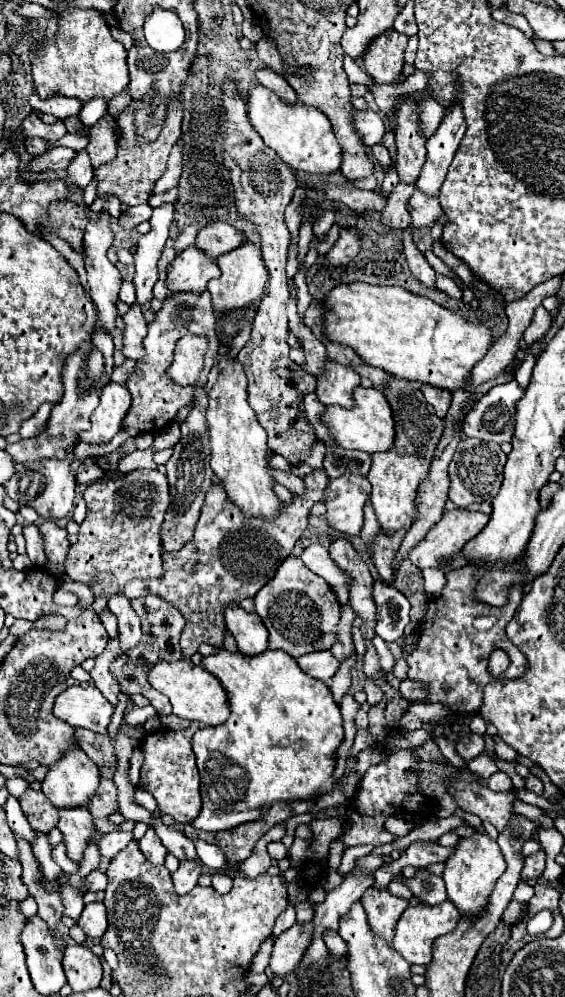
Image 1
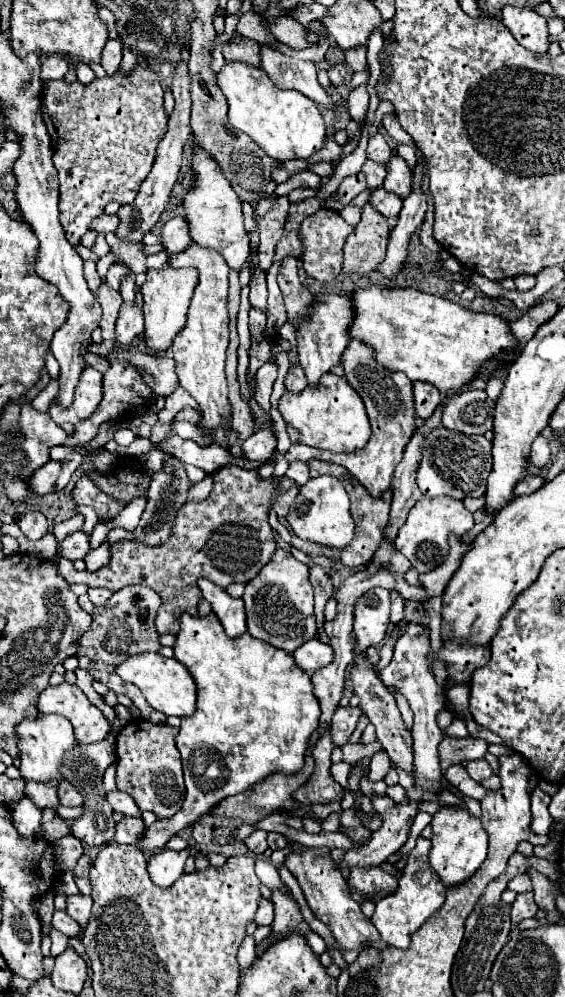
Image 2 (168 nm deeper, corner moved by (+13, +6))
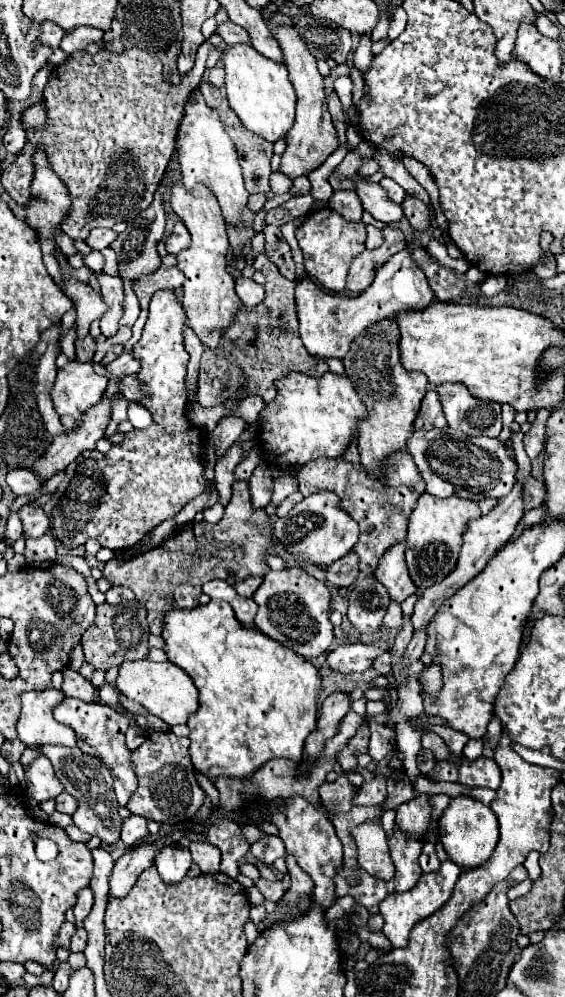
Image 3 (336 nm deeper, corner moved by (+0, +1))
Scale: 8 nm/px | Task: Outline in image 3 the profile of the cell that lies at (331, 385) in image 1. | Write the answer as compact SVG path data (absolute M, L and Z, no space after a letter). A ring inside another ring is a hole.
M408 249L396 253L384 267L378 269L374 283L360 293L358 297L336 297L326 291L322 291L308 275L302 279L296 279L296 313L300 321L300 337L308 353L316 359L342 359L344 353L348 353L350 343L354 337L358 337L368 325L372 325L378 319L392 317L396 313L406 311L420 311L426 309L434 301L432 289L428 289L428 281L424 281L424 273L412 265L412 259L408 257Z

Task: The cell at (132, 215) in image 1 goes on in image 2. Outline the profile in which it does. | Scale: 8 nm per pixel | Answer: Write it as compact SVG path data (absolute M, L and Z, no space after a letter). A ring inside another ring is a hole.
M101 214L91 222L91 230L99 232L99 234L107 234L107 232L115 232L119 226L119 216L117 214Z

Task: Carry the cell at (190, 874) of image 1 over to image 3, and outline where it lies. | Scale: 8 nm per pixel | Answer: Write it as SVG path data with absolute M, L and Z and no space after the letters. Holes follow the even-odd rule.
M172 843L156 853L154 865L164 881L178 883L186 877L188 869L192 865L192 857L186 847L182 847L180 843Z

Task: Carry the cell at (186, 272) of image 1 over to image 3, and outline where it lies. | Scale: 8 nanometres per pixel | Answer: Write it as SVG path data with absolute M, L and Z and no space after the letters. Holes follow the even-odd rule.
M158 291L158 293L152 297L152 301L150 301L150 315L148 315L148 321L146 321L146 325L144 325L144 333L142 333L140 341L138 341L138 343L134 345L134 349L132 349L134 357L140 361L138 383L142 385L142 393L146 395L146 397L144 397L142 401L138 401L138 403L144 405L144 407L152 413L154 423L152 423L150 427L146 427L146 429L132 429L130 433L126 433L126 437L124 437L122 443L112 445L112 449L110 449L108 453L104 453L104 459L100 459L100 461L94 461L94 459L90 459L90 461L88 461L88 459L78 461L76 475L72 477L72 481L70 481L70 485L66 487L64 495L60 497L58 505L52 509L52 523L50 523L50 525L52 525L52 535L54 535L66 549L76 549L76 547L84 545L88 539L96 539L102 547L108 547L108 549L112 549L112 551L130 549L132 545L140 543L144 535L148 535L150 531L154 531L154 527L158 527L158 525L160 525L162 521L166 521L166 519L172 519L188 501L192 501L194 497L198 497L198 495L204 491L204 483L206 483L206 481L204 481L204 463L202 463L200 459L202 459L202 449L204 449L204 441L206 441L206 439L204 439L204 431L202 431L200 427L192 425L190 419L186 417L186 407L188 407L188 389L186 389L188 353L186 353L184 345L182 345L182 327L184 327L184 323L186 323L184 307L180 305L176 293L174 293L174 291Z

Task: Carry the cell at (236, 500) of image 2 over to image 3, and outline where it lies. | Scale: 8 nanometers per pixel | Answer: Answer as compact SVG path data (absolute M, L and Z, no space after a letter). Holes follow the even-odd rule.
M236 481L232 485L232 499L224 509L224 517L216 525L190 523L182 531L174 533L160 547L150 549L130 561L112 559L104 567L104 577L114 585L128 585L136 601L148 611L148 627L152 635L160 635L162 617L170 609L188 609L198 605L200 587L210 579L226 579L234 583L230 573L238 579L260 575L270 569L264 563L268 549L272 547L272 523L264 509L254 511L248 497L248 481Z

